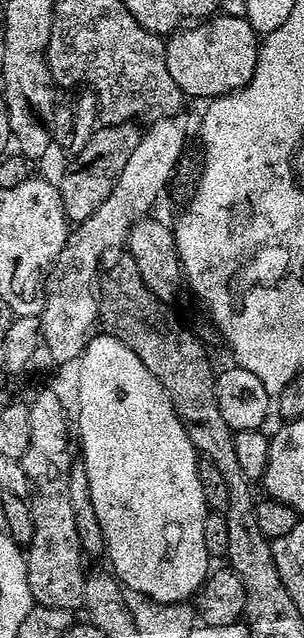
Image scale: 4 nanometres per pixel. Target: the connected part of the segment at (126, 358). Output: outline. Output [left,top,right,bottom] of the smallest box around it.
[74,332,210,602]

